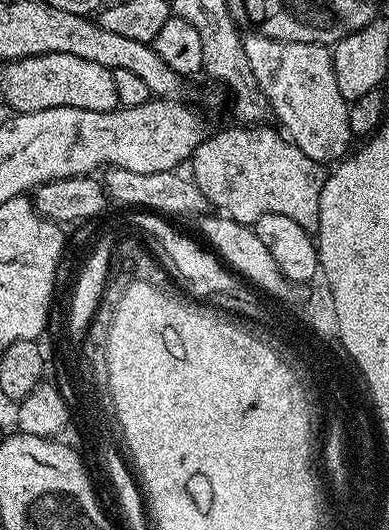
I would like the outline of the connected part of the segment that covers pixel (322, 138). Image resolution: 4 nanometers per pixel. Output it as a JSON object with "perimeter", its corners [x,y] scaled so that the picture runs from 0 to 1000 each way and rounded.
{"perimeter":[[[671,66],[625,68],[622,87],[627,104],[638,104],[648,142],[658,142],[658,157],[679,172],[694,196],[694,211],[710,228],[715,221],[712,234],[730,245],[733,257],[753,266],[761,277],[771,277],[771,285],[781,285],[792,300],[830,308],[866,308],[882,302],[902,287],[905,260],[895,240],[900,202],[884,179],[874,179],[874,164],[864,158],[856,98],[833,85],[722,77]]]}

